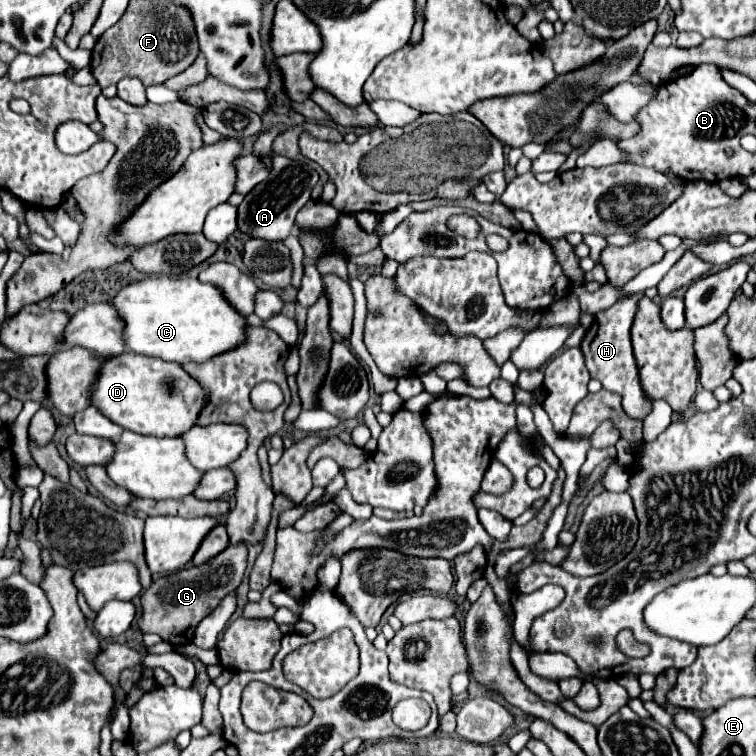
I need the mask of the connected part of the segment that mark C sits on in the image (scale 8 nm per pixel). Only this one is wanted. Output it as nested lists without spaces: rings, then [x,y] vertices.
[[[154,276],[140,282],[134,282],[118,292],[112,300],[120,310],[120,318],[124,320],[124,340],[126,348],[132,352],[140,352],[146,356],[156,356],[166,362],[206,362],[218,354],[234,350],[246,342],[246,316],[242,316],[222,294],[216,284],[200,282],[198,278],[170,278],[170,276]]]

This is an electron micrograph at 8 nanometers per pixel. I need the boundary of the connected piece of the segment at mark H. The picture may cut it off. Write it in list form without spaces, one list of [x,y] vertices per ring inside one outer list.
[[[640,298],[620,300],[612,308],[598,312],[594,316],[594,324],[586,332],[580,348],[584,352],[590,376],[596,378],[596,380],[600,380],[604,390],[610,390],[610,392],[622,396],[622,406],[624,406],[624,410],[626,410],[628,416],[642,420],[652,410],[652,404],[644,396],[644,390],[640,386],[638,368],[636,368],[634,354],[632,354],[632,344],[630,344],[630,328],[632,328],[634,314],[638,310],[638,300]]]

